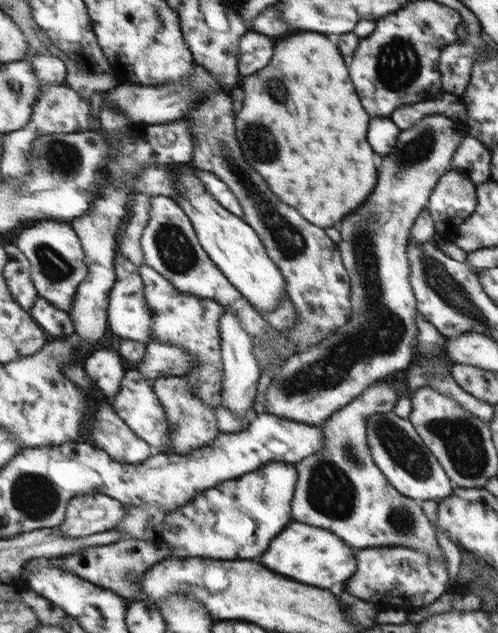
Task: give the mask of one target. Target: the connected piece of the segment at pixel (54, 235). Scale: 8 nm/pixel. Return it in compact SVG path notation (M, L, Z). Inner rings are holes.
M50 219L37 220L23 227L17 237L16 243L28 259L31 259L32 276L39 289L39 295L52 301L56 307L72 313L76 307L80 285L91 275L87 251L73 223Z

